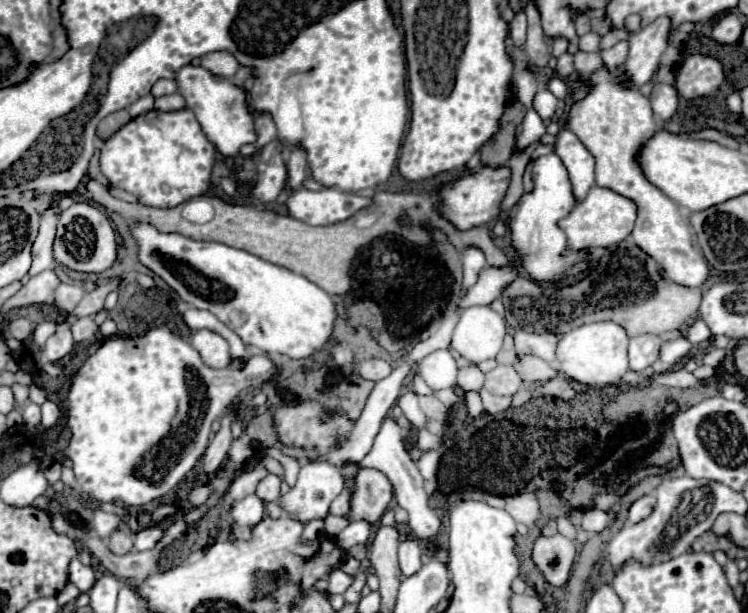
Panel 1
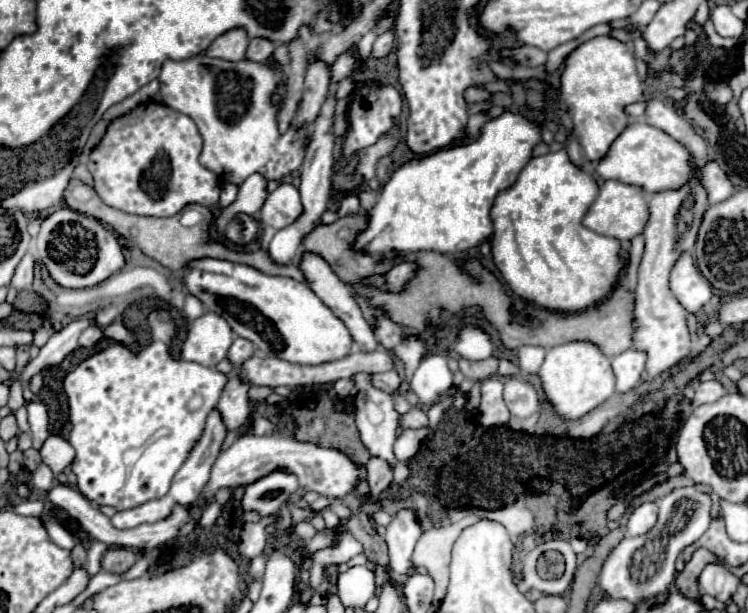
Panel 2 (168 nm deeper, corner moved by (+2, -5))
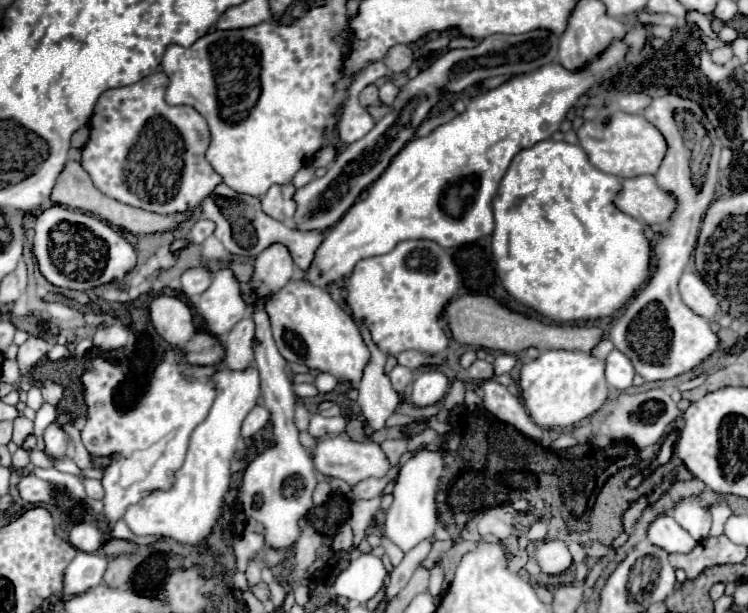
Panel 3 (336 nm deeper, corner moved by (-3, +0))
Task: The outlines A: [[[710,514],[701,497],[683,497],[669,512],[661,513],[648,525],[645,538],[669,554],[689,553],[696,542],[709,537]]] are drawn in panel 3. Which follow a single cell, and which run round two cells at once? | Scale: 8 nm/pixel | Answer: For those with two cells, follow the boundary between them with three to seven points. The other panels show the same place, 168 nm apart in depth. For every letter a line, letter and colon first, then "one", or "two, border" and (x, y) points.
A: two, border (670, 511), (670, 515), (696, 541)

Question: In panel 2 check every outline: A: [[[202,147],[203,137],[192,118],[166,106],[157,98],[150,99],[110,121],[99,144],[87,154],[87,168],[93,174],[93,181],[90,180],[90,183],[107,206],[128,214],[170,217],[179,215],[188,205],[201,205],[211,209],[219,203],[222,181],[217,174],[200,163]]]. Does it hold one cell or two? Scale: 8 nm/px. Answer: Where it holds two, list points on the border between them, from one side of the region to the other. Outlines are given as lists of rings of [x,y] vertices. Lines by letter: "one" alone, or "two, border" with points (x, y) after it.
A: one

